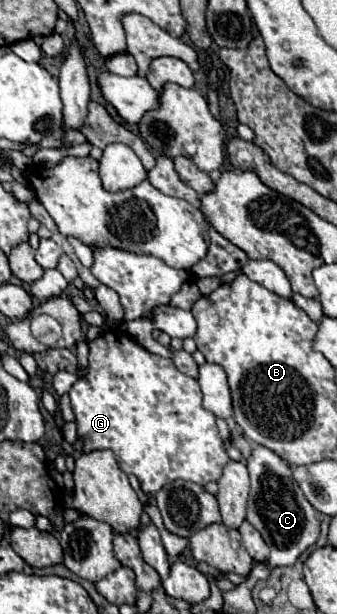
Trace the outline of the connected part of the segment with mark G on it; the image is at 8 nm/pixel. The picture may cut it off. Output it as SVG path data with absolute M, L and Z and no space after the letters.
M106 331L88 343L88 375L78 379L70 389L72 409L76 415L78 437L84 437L84 453L110 449L124 473L138 477L146 495L156 495L166 483L176 479L206 485L218 481L230 457L224 451L224 441L216 427L216 417L202 407L202 391L198 381L180 373L172 359L158 357L144 347L138 347L126 333Z

